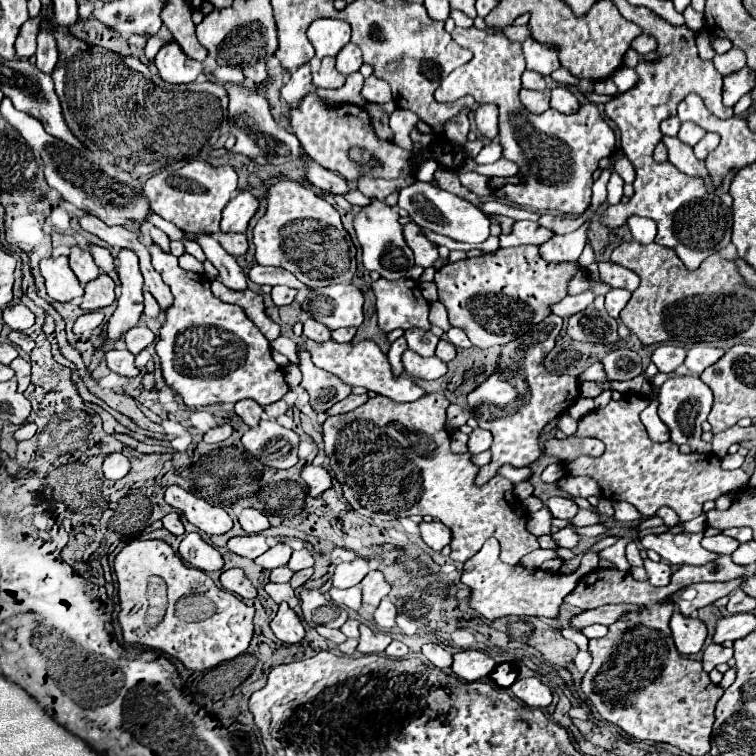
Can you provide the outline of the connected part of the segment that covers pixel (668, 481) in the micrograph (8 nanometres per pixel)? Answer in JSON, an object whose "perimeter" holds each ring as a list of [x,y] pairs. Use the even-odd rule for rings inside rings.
{"perimeter":[[[654,389],[652,397],[642,395],[624,395],[620,401],[610,401],[602,409],[594,409],[578,421],[580,437],[596,437],[606,445],[602,457],[578,457],[568,465],[570,475],[586,475],[600,483],[600,491],[604,499],[610,501],[628,501],[644,516],[662,506],[668,505],[676,511],[680,519],[694,519],[702,515],[702,505],[706,501],[718,499],[722,493],[742,491],[748,487],[748,475],[742,469],[724,471],[720,467],[720,459],[714,453],[690,453],[682,455],[674,443],[654,443],[648,439],[646,429],[640,421],[640,413],[644,405],[656,399],[658,389]]]}

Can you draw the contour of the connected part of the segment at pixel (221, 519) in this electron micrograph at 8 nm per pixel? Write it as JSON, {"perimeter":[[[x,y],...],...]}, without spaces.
{"perimeter":[[[172,485],[166,489],[164,499],[168,505],[172,505],[176,511],[180,511],[192,525],[196,525],[202,533],[208,537],[222,535],[232,529],[232,519],[222,507],[210,505],[204,499],[194,497],[192,493],[184,491],[178,485]]]}

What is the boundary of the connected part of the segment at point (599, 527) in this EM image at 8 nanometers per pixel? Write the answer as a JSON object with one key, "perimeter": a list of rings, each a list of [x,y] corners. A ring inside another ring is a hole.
{"perimeter":[[[569,522],[568,527],[575,530],[580,536],[596,537],[604,534],[604,530],[607,530],[607,527],[604,524],[595,524],[588,527],[578,528]]]}

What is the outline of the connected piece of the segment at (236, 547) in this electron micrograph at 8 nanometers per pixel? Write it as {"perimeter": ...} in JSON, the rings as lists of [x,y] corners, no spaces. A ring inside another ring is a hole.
{"perimeter":[[[244,535],[244,537],[232,537],[228,541],[228,549],[236,555],[242,555],[246,559],[256,559],[268,549],[268,541],[264,535]]]}

